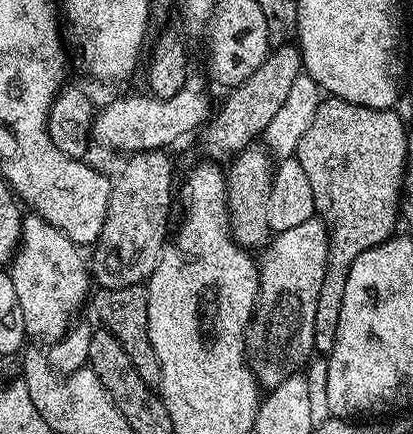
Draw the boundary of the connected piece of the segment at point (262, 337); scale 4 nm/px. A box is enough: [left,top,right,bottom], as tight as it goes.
[244,216,328,390]

